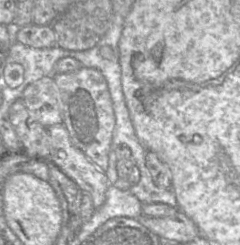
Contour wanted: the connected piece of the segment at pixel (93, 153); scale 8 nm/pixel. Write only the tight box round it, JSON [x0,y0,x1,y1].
[52,67,115,171]

